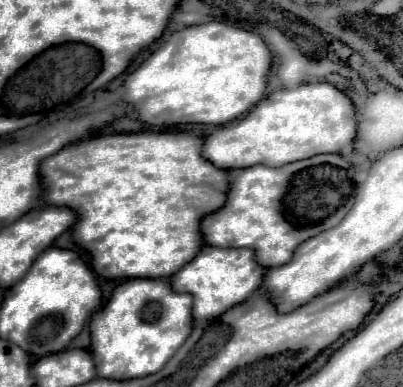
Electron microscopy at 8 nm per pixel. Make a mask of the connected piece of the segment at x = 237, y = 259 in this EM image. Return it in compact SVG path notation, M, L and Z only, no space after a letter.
M204 245L192 261L188 261L178 273L170 277L170 283L172 291L192 295L192 319L204 321L216 319L216 315L222 315L228 307L242 303L254 291L258 291L264 271L266 269L256 263L254 251L250 249L220 249Z

